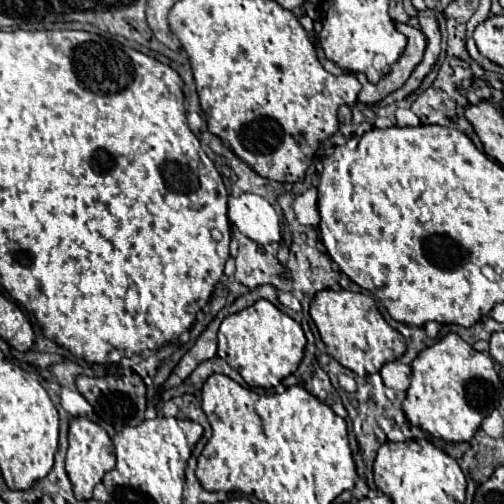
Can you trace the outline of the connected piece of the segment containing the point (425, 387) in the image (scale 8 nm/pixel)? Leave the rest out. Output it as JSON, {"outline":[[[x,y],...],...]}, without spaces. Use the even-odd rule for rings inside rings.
{"outline":[[[448,333],[444,339],[424,349],[412,361],[412,383],[404,399],[404,413],[412,425],[420,427],[422,431],[428,431],[430,435],[438,435],[444,441],[470,441],[478,431],[482,419],[492,411],[498,385],[500,379],[494,369],[494,359],[486,353],[472,349],[460,335]]]}

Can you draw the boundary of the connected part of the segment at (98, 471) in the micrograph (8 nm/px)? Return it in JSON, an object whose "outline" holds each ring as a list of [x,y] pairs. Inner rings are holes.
{"outline":[[[76,417],[70,421],[70,431],[68,431],[68,455],[66,455],[66,473],[72,481],[72,489],[78,501],[88,501],[92,499],[92,491],[98,483],[102,483],[104,473],[108,473],[110,469],[114,469],[116,463],[116,455],[114,455],[114,445],[108,437],[108,433],[92,423],[86,417]]]}

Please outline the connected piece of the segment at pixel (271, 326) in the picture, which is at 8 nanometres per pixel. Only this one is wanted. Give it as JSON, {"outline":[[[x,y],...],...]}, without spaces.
{"outline":[[[266,299],[228,315],[219,327],[217,337],[217,356],[228,361],[228,365],[236,369],[250,387],[260,389],[276,387],[284,377],[292,375],[298,369],[306,347],[302,327]]]}

